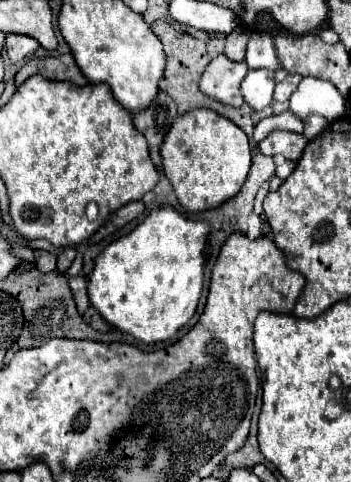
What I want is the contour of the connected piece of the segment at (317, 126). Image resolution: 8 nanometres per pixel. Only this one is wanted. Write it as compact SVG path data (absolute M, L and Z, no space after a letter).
M307 116L307 118L305 118L305 132L303 132L303 134L311 140L311 138L315 138L317 134L321 134L327 124L329 124L329 122L327 122L323 116Z

